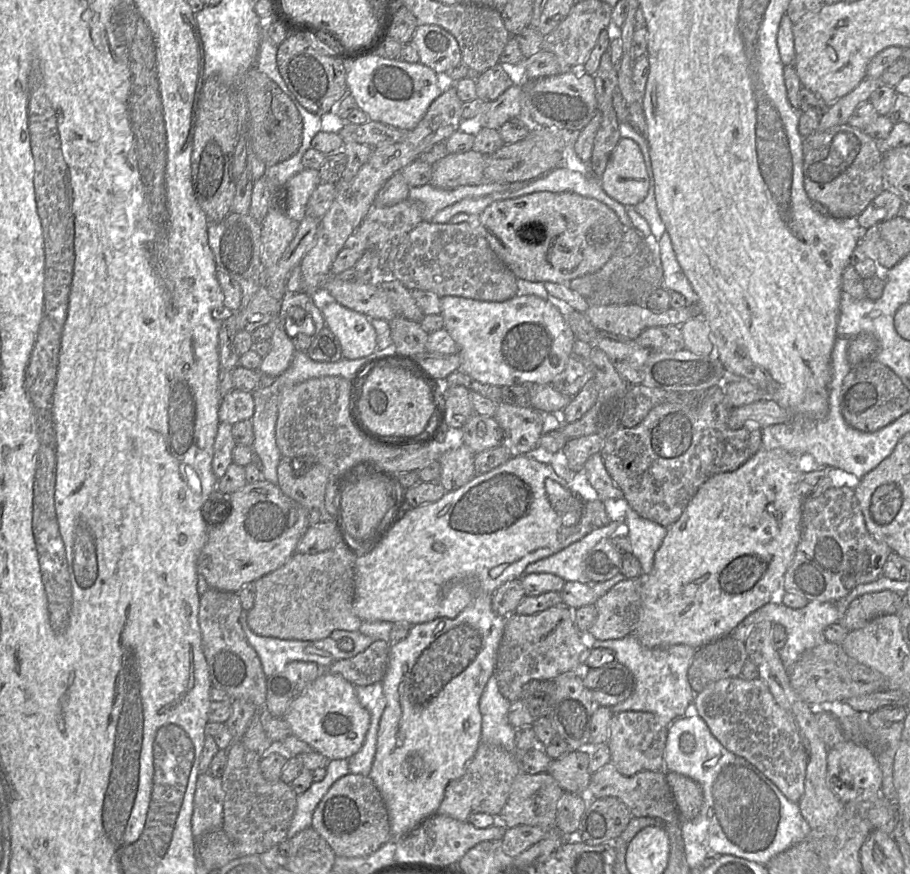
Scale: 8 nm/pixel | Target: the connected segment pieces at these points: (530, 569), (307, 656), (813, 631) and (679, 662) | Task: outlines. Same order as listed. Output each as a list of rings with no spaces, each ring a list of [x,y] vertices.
[[[610,522],[604,527],[594,528],[583,538],[559,552],[529,564],[524,574],[551,573],[565,582],[590,584],[585,572],[585,559],[589,551],[603,538],[627,537],[628,533],[629,529],[625,522]]]
[[[243,609],[240,623],[248,643],[256,651],[266,677],[281,671],[293,661],[314,662],[326,669],[337,660],[349,657],[349,653],[337,646],[331,637],[321,640],[292,640],[257,635],[247,623],[247,611]]]
[[[779,599],[772,600],[747,616],[732,632],[732,636],[740,641],[746,642],[754,626],[762,621],[770,621],[773,624],[781,624],[787,632],[787,641],[779,654],[787,667],[794,663],[805,651],[812,649],[827,641],[824,635],[825,629],[839,621],[839,611],[834,602],[810,601],[805,607],[793,609],[784,605]]]
[[[631,634],[621,639],[595,640],[591,648],[610,649],[615,653],[616,661],[626,666],[633,674],[635,687],[633,693],[623,702],[611,707],[613,714],[625,711],[650,712],[654,714],[664,725],[670,725],[677,718],[688,715],[688,707],[694,702],[695,693],[688,680],[688,669],[694,657],[696,649],[684,645],[672,645],[665,648],[646,648],[640,644],[637,638]]]

